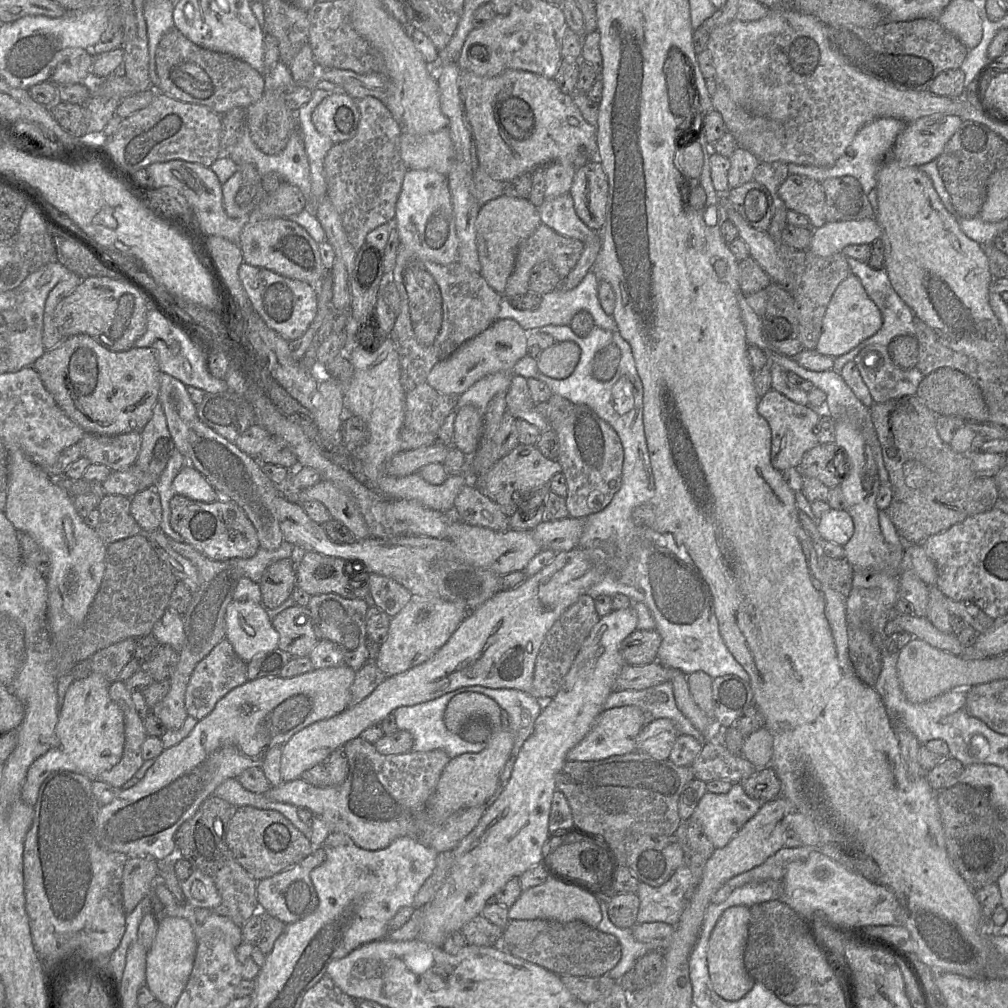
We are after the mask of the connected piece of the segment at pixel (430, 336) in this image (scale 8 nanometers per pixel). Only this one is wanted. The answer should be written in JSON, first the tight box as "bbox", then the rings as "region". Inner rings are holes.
{"bbox":[389,244,502,393],"region":[[[403,244],[398,247],[392,280],[400,294],[400,311],[389,336],[399,354],[401,383],[407,393],[426,382],[435,364],[449,357],[463,343],[486,330],[498,319],[502,294],[494,291],[480,273],[469,270],[458,260],[447,265],[437,264],[419,257]]]}

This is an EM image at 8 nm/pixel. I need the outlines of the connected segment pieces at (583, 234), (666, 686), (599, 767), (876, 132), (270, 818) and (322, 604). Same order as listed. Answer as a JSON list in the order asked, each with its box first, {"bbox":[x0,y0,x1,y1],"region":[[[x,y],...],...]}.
[{"bbox":[537,192,597,244],"region":[[[569,192],[553,199],[544,199],[537,210],[541,223],[560,235],[580,240],[584,244],[593,241],[597,235],[597,232],[587,227],[576,214]]]},{"bbox":[603,681,702,740],"region":[[[666,681],[644,690],[613,691],[604,703],[603,710],[623,706],[637,706],[652,719],[670,719],[679,735],[690,735],[702,740],[701,733],[677,708],[673,684]]]},{"bbox":[556,751,695,866],"region":[[[633,751],[595,761],[566,761],[556,778],[556,789],[562,792],[572,811],[574,825],[603,835],[614,850],[619,866],[626,866],[625,836],[628,831],[667,836],[674,835],[682,820],[679,798],[685,786],[695,779],[691,766],[677,766],[669,759],[655,759],[648,754]]]},{"bbox":[789,118,906,195],"region":[[[877,118],[864,125],[854,137],[853,141],[836,163],[830,168],[821,168],[811,165],[789,163],[790,174],[798,174],[813,179],[819,183],[827,178],[852,176],[858,180],[866,195],[877,185],[877,175],[882,163],[890,156],[893,142],[906,122],[896,118]]]},{"bbox":[225,806,315,881],"region":[[[242,806],[234,810],[228,823],[225,842],[233,858],[257,881],[294,866],[315,849],[310,839],[283,814],[252,806]]]},{"bbox":[307,593,369,671],"region":[[[335,593],[311,596],[307,608],[311,612],[314,624],[317,625],[319,639],[327,639],[335,643],[342,652],[345,665],[358,671],[368,661],[369,655],[365,645],[367,638],[366,615],[369,603],[363,599],[347,599]]]}]

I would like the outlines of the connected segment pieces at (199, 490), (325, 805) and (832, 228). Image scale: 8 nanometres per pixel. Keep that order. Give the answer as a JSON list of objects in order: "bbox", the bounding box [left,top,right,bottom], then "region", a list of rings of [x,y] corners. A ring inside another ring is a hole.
[{"bbox":[172,464,218,503],"region":[[[190,464],[184,465],[174,477],[172,489],[174,494],[200,502],[209,503],[218,499],[218,493],[205,477]]]},{"bbox":[262,737,452,850],"region":[[[361,737],[349,740],[344,747],[349,771],[342,784],[333,787],[318,787],[297,779],[270,787],[266,793],[262,794],[272,801],[309,809],[328,825],[329,833],[346,834],[358,847],[366,850],[384,849],[398,837],[416,836],[415,815],[425,809],[429,798],[436,789],[443,769],[452,758],[440,749],[425,752],[410,750],[403,754],[384,755],[376,750],[374,744]]]},{"bbox":[808,218,881,257],"region":[[[876,218],[827,222],[813,229],[808,251],[827,257],[842,253],[848,245],[872,245],[880,237],[881,227]]]}]

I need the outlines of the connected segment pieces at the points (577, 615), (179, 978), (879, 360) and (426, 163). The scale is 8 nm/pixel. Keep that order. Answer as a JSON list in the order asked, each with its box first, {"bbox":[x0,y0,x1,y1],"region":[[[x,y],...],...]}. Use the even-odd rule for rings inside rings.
[{"bbox":[530,594,600,702],"region":[[[584,594],[555,621],[546,634],[537,655],[530,695],[542,702],[549,702],[557,695],[583,642],[600,618],[595,609],[594,599]]]},{"bbox":[145,916,197,1007],"region":[[[176,916],[158,918],[157,933],[146,953],[145,985],[162,1004],[173,1007],[182,994],[193,969],[197,939],[188,920]]]},{"bbox":[853,346,923,403],"region":[[[867,346],[853,360],[869,390],[872,403],[913,396],[923,378],[916,365],[909,369],[895,365],[887,346]]]},{"bbox":[399,128,454,177],"region":[[[447,128],[425,135],[401,133],[399,153],[407,169],[434,170],[446,177],[454,158]]]}]

